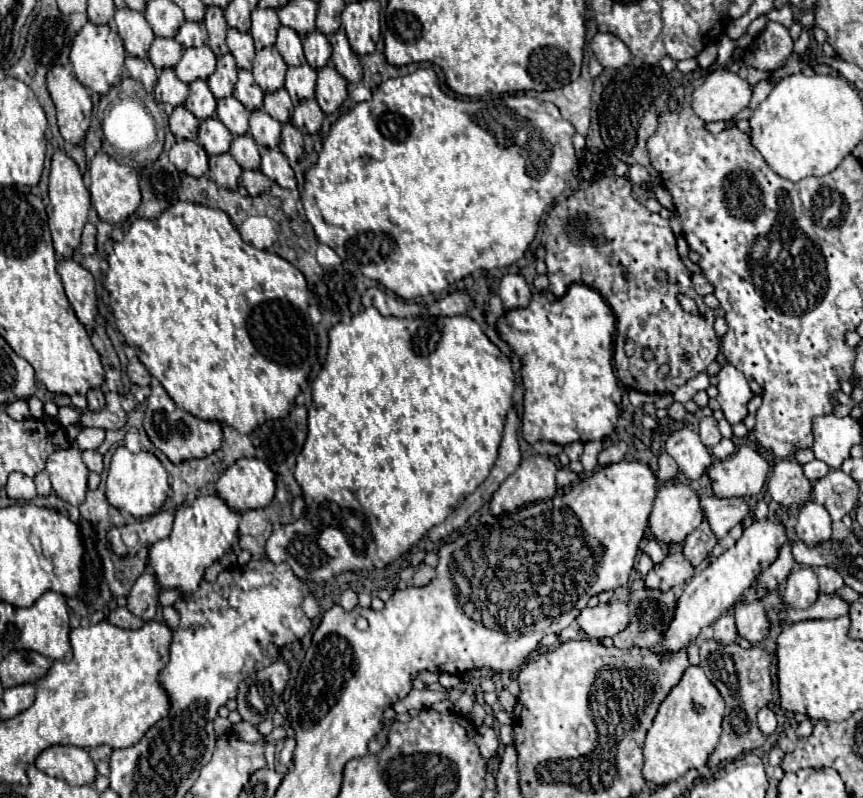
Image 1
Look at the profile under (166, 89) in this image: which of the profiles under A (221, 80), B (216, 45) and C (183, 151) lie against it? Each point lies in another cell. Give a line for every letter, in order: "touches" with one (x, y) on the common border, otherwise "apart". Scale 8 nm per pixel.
A: apart
B: apart
C: apart

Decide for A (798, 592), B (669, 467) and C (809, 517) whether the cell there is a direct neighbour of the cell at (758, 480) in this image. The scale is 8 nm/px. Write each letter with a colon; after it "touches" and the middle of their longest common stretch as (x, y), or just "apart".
A: apart
B: apart
C: apart

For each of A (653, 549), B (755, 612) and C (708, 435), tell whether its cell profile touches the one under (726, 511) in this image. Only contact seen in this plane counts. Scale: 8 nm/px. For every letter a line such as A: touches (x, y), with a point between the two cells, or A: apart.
A: apart
B: apart
C: apart

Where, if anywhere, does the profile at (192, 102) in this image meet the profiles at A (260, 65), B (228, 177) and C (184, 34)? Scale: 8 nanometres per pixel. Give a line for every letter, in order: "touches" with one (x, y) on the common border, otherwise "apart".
A: apart
B: apart
C: apart

